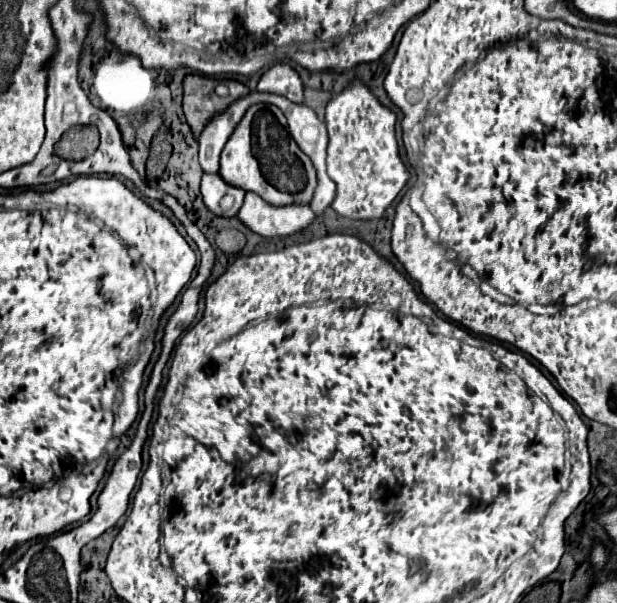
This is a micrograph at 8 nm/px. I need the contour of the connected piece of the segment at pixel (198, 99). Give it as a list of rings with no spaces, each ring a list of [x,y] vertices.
[[[189,74],[183,80],[183,88],[185,88],[183,110],[195,140],[217,114],[225,112],[227,106],[233,104],[233,100],[239,100],[241,96],[249,94],[249,88],[237,80],[229,80],[227,96],[219,96],[217,86],[219,86],[219,80],[203,78],[199,74]]]

